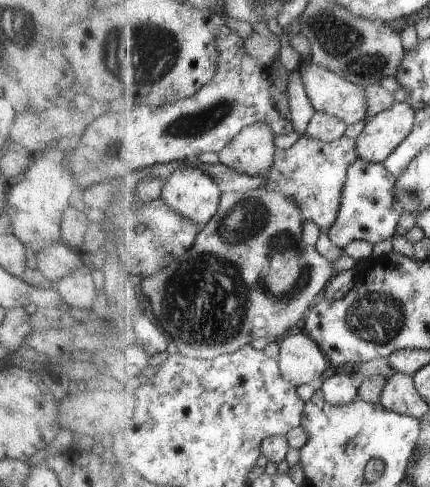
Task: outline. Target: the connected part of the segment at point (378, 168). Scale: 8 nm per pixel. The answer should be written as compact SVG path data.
M359 157L350 166L338 219L328 232L330 240L337 247L344 249L354 240L377 244L396 236L399 221L405 212L393 190L397 179L383 163L370 163Z

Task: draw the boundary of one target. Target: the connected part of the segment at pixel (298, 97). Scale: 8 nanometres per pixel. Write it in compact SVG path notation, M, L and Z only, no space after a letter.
M297 68L290 74L285 94L288 97L290 121L293 123L294 130L302 136L317 110L307 94L302 74Z

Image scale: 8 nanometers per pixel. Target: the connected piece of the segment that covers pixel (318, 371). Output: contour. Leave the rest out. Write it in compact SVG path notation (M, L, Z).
M297 329L279 343L282 375L297 386L319 384L319 377L331 364L309 334Z

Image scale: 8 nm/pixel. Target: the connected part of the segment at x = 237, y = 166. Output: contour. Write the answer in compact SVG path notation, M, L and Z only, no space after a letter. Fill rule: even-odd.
M267 123L249 125L220 152L220 162L244 175L265 176L272 169L278 152L276 136Z

